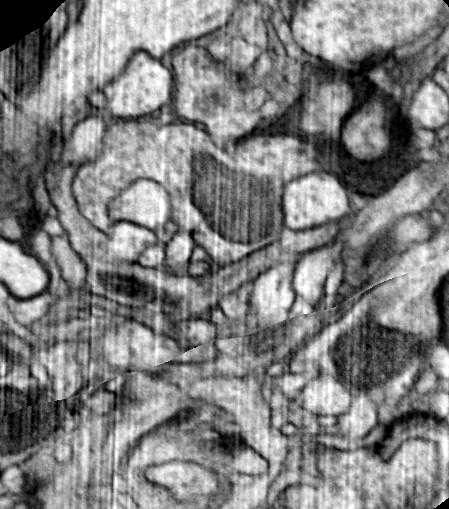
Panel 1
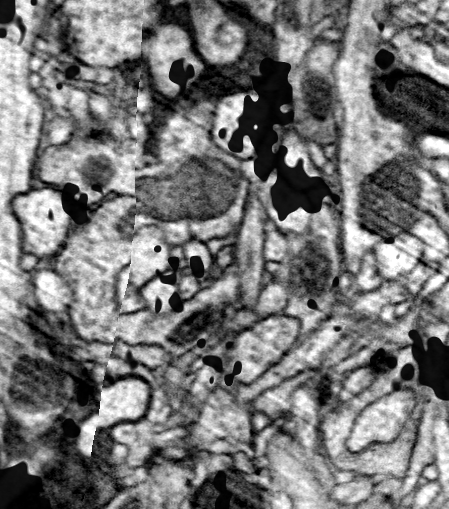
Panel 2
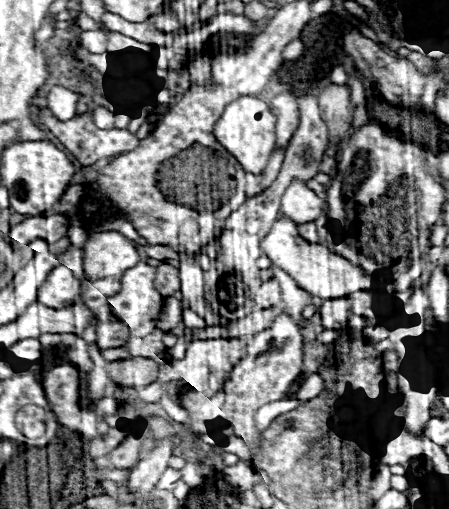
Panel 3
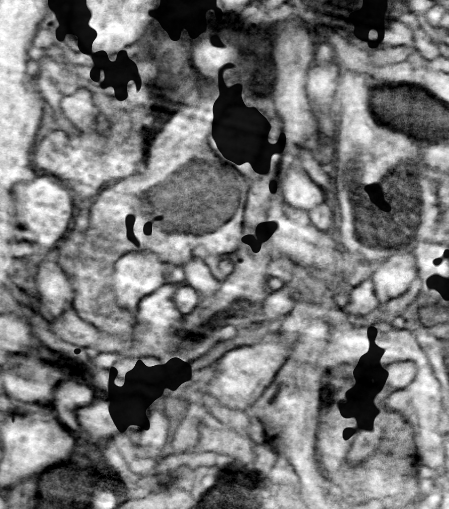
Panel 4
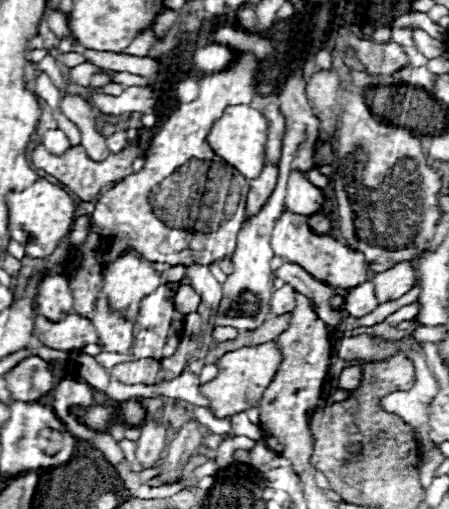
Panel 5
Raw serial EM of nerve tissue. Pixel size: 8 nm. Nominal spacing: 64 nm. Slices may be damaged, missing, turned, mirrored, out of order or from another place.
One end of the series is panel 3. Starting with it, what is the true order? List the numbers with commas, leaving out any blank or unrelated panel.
3, 5, 4, 1, 2

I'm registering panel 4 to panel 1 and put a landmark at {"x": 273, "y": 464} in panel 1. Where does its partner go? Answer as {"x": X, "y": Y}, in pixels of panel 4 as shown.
{"x": 417, "y": 356}

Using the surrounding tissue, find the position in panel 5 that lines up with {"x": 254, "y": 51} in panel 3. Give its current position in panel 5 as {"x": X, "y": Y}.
{"x": 233, "y": 59}

